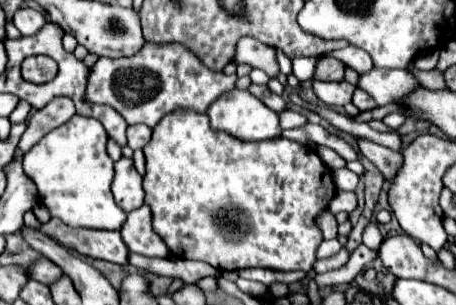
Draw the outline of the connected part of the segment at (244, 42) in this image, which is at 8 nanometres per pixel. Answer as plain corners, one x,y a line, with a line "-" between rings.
241,37
237,41
233,63
235,65
247,63
251,67
259,67
269,77
275,77
279,73
279,67
277,67
277,61
275,61
275,49
253,39
253,37

